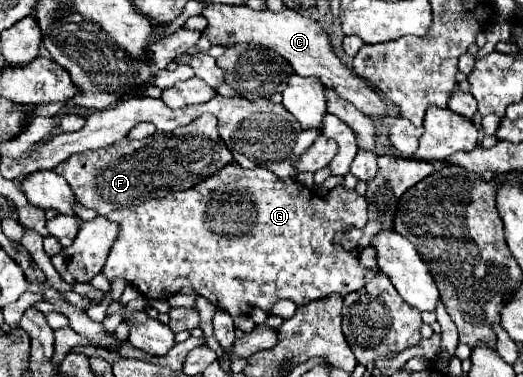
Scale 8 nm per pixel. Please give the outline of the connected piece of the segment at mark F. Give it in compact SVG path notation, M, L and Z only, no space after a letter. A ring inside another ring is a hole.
M204 113L202 117L172 133L156 131L152 137L140 141L124 137L106 149L78 153L62 161L54 171L68 181L76 199L84 207L94 209L98 215L108 215L114 209L142 205L150 199L190 189L194 183L218 173L224 165L234 163L232 153L218 135L216 123L218 121L212 113Z

